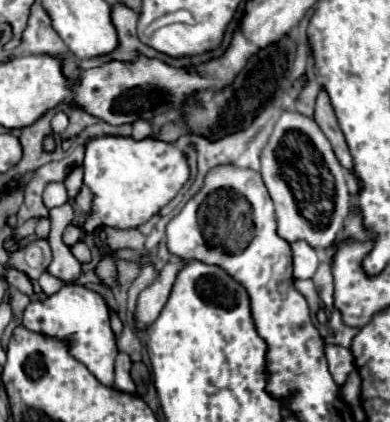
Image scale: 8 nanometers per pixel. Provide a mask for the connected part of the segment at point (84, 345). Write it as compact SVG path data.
M64 284L56 294L46 300L32 300L24 310L22 326L30 332L38 332L56 340L62 340L70 354L82 362L104 386L112 386L114 358L118 354L116 334L110 328L108 306L98 292L78 284Z

